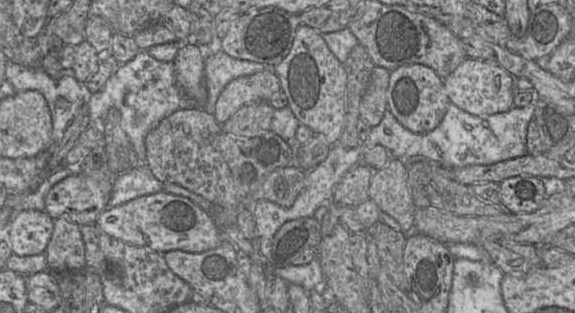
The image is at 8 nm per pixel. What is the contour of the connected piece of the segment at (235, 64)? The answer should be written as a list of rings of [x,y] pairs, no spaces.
[[[219,50],[205,54],[205,79],[208,97],[202,108],[213,114],[218,97],[225,86],[242,76],[250,76],[262,71],[274,72],[273,65],[241,60]]]

